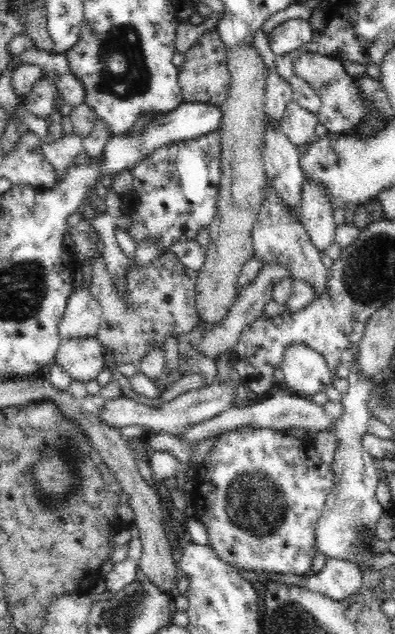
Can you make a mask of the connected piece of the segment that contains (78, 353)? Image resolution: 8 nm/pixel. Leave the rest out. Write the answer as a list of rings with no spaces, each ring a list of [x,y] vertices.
[[[96,337],[61,340],[55,364],[59,364],[72,380],[96,380],[105,369],[106,349]]]

